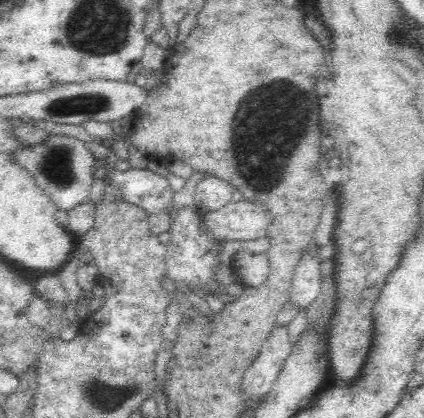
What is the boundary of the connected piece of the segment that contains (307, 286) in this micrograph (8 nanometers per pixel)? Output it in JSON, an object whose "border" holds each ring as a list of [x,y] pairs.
{"border":[[[305,251],[295,268],[290,300],[294,301],[300,310],[306,309],[319,297],[322,279],[319,261],[313,258],[310,251]]]}

